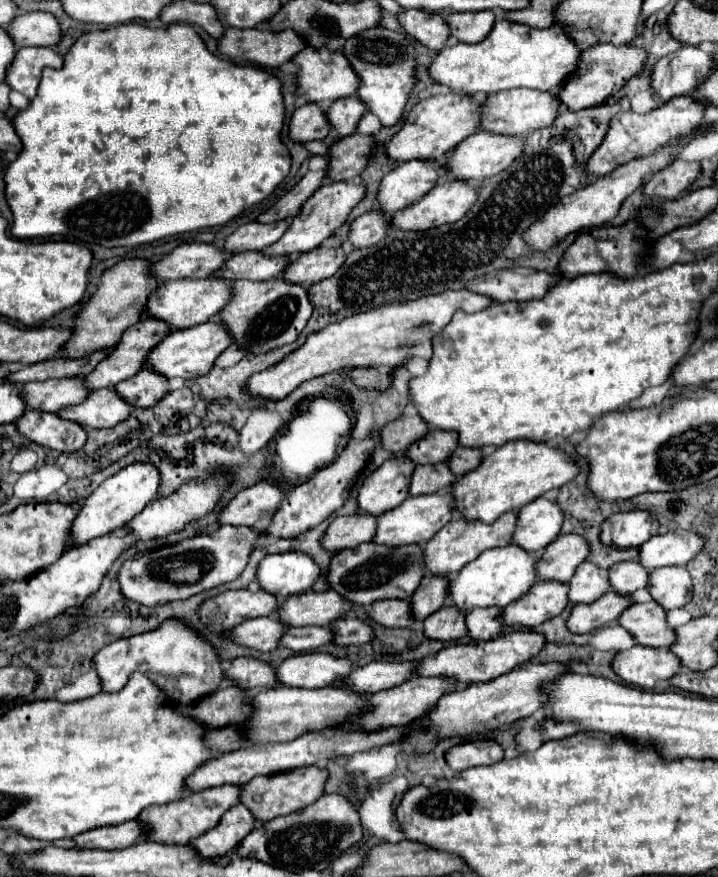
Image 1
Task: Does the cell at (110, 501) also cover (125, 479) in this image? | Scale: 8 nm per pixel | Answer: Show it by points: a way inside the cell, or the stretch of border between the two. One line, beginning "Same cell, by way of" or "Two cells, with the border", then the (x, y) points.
Same cell, by way of (128, 495)

